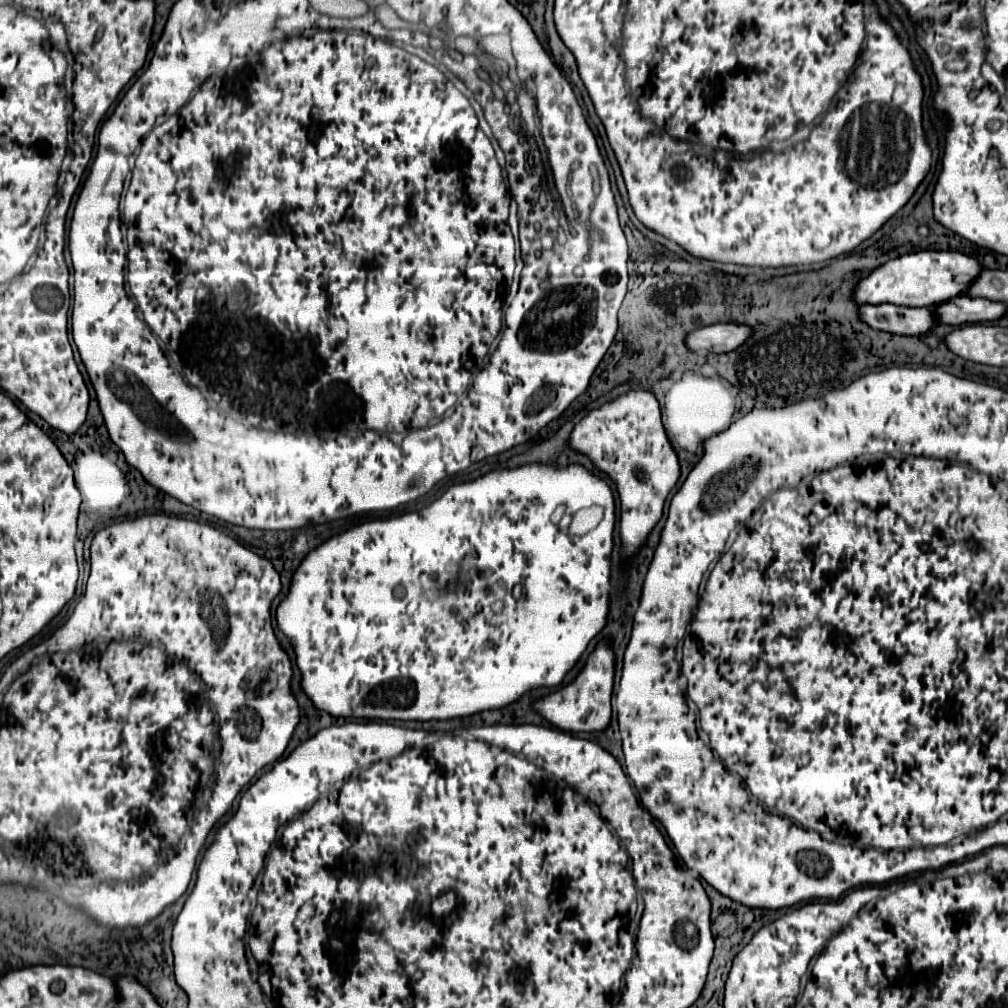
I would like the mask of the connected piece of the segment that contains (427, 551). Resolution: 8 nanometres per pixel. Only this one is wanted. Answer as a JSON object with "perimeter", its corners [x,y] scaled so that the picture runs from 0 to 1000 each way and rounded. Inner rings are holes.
{"perimeter":[[[520,461],[520,463],[514,463],[514,465],[508,465],[508,467],[488,467],[472,477],[466,477],[466,479],[456,479],[456,481],[448,481],[437,495],[433,495],[427,503],[421,503],[417,507],[409,507],[409,509],[401,509],[397,513],[388,513],[381,515],[371,515],[365,517],[365,519],[359,519],[339,531],[333,531],[329,535],[325,535],[323,539],[319,539],[315,545],[312,545],[300,559],[298,563],[294,564],[292,568],[292,574],[290,574],[290,580],[288,580],[288,588],[286,592],[276,600],[274,604],[274,614],[276,614],[276,620],[280,624],[280,628],[292,638],[292,646],[294,646],[294,658],[296,662],[304,662],[302,666],[302,684],[306,688],[306,691],[312,695],[312,699],[319,705],[325,705],[327,709],[331,711],[361,711],[361,713],[397,713],[397,715],[427,715],[427,713],[448,713],[448,711],[462,711],[462,709],[468,709],[468,707],[476,707],[476,705],[482,705],[482,703],[494,703],[494,701],[500,701],[508,695],[512,695],[516,689],[520,689],[522,686],[526,684],[532,684],[532,682],[552,682],[558,678],[560,670],[571,660],[571,656],[575,654],[575,650],[581,646],[583,638],[599,624],[601,620],[601,610],[603,610],[603,590],[605,590],[605,549],[607,549],[607,525],[609,525],[609,493],[607,493],[607,485],[605,481],[595,475],[593,471],[589,471],[587,467],[583,467],[581,463],[577,461],[565,461],[565,463],[558,463],[558,465],[550,465],[546,461]],[[554,501],[562,501],[562,509],[558,511],[556,519],[548,519],[546,513],[550,509],[550,505]],[[587,501],[593,501],[593,503],[599,503],[599,513],[597,517],[593,519],[591,525],[583,527],[581,531],[567,531],[563,527],[563,521],[567,519],[567,513],[571,507],[579,505],[579,503],[587,503]],[[466,551],[472,551],[470,555],[470,566],[466,564],[468,561],[468,555]],[[452,584],[458,584],[456,590],[460,596],[470,596],[470,598],[464,598],[460,600],[460,606],[464,604],[468,610],[464,610],[464,614],[468,614],[466,618],[462,616],[454,616],[454,600],[452,600]]]}

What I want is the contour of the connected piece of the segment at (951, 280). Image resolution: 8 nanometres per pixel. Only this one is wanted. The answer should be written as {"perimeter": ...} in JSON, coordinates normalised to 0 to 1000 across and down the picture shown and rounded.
{"perimeter":[[[911,249],[885,257],[883,261],[877,261],[863,273],[855,275],[847,285],[845,297],[851,303],[885,301],[897,305],[927,305],[929,301],[937,301],[958,289],[964,277],[970,275],[972,267],[974,265],[968,257],[948,249]]]}

